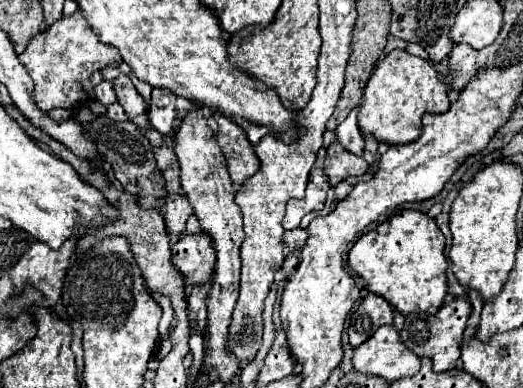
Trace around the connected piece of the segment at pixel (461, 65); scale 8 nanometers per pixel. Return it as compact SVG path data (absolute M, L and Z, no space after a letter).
M455 45L449 55L449 73L451 73L451 91L461 91L467 81L477 73L477 65L491 61L491 45L485 49L471 49L469 45Z

